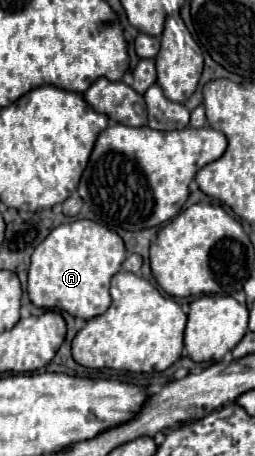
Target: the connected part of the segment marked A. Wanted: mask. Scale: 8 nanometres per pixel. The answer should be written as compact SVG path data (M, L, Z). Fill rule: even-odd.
M76 220L54 228L32 254L28 270L28 296L38 308L58 308L90 320L110 306L110 278L126 260L122 238L94 220Z

